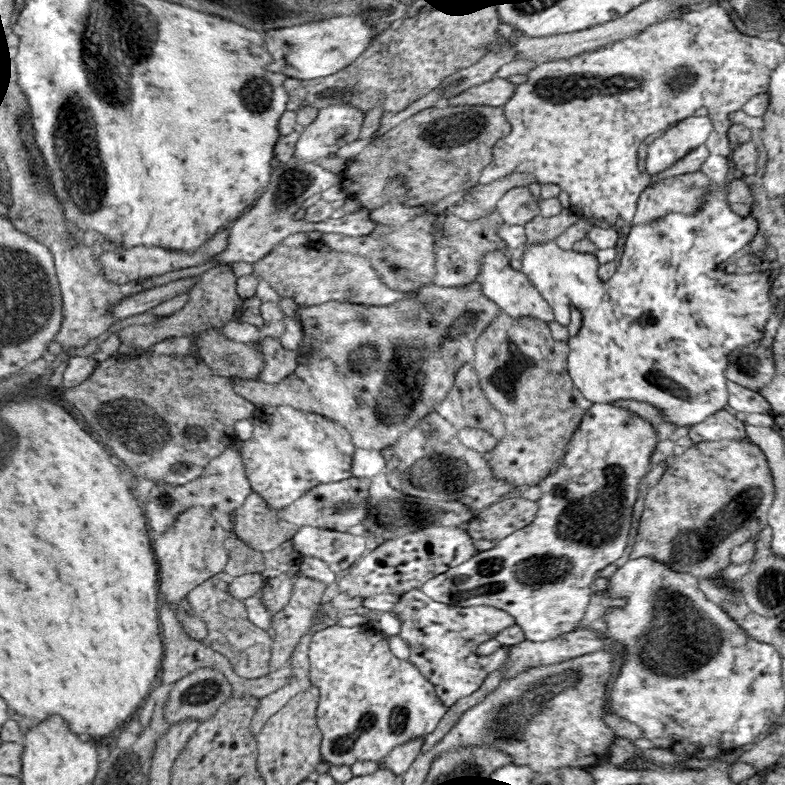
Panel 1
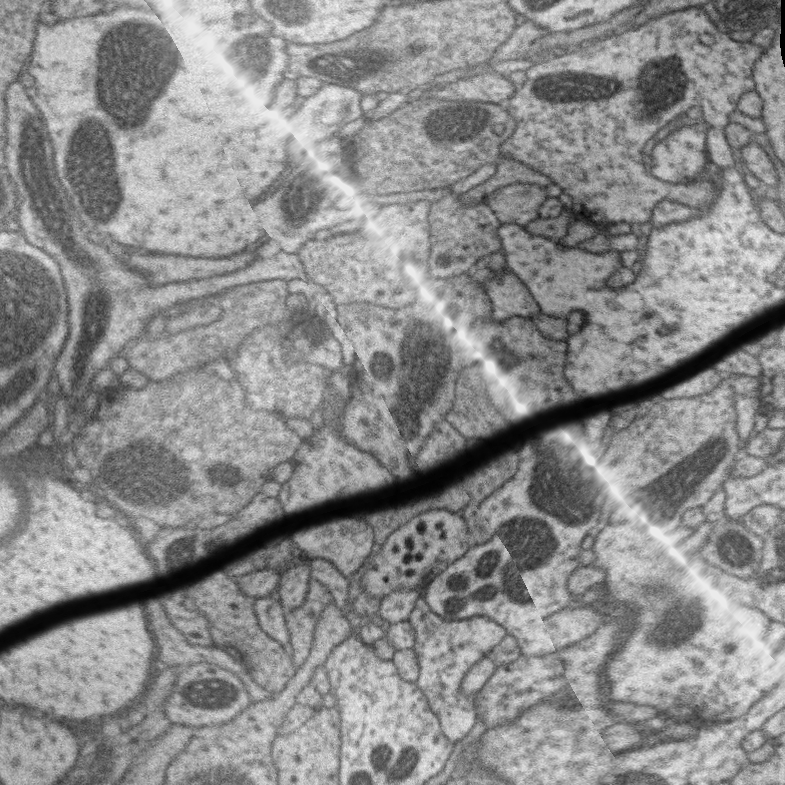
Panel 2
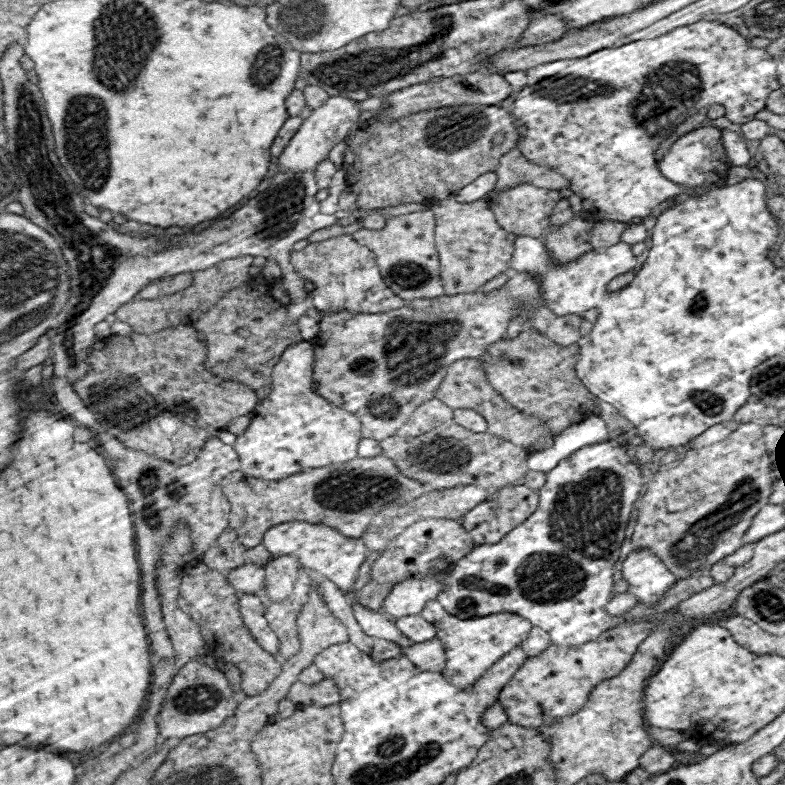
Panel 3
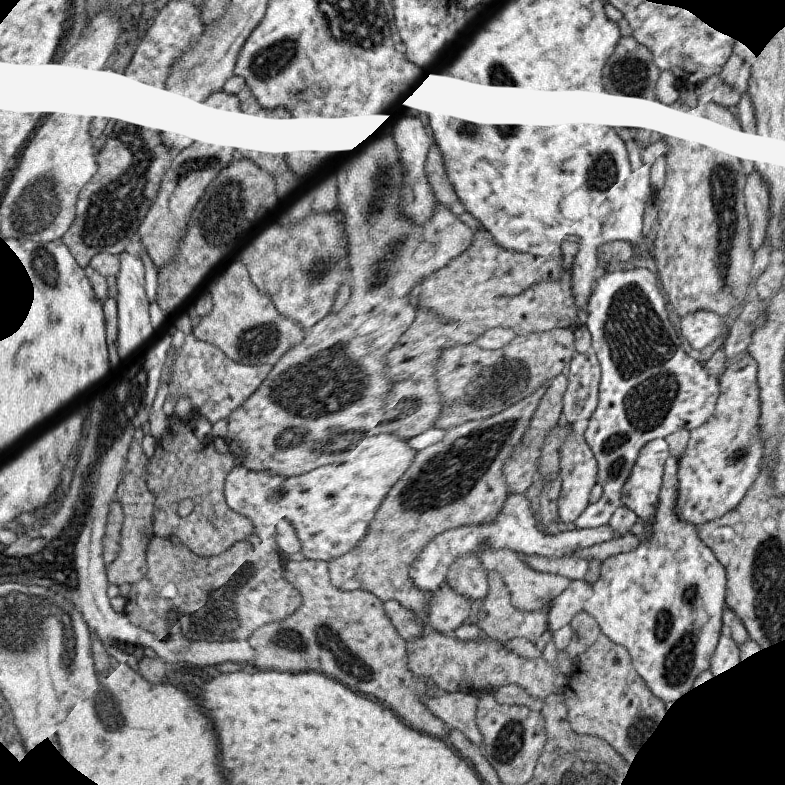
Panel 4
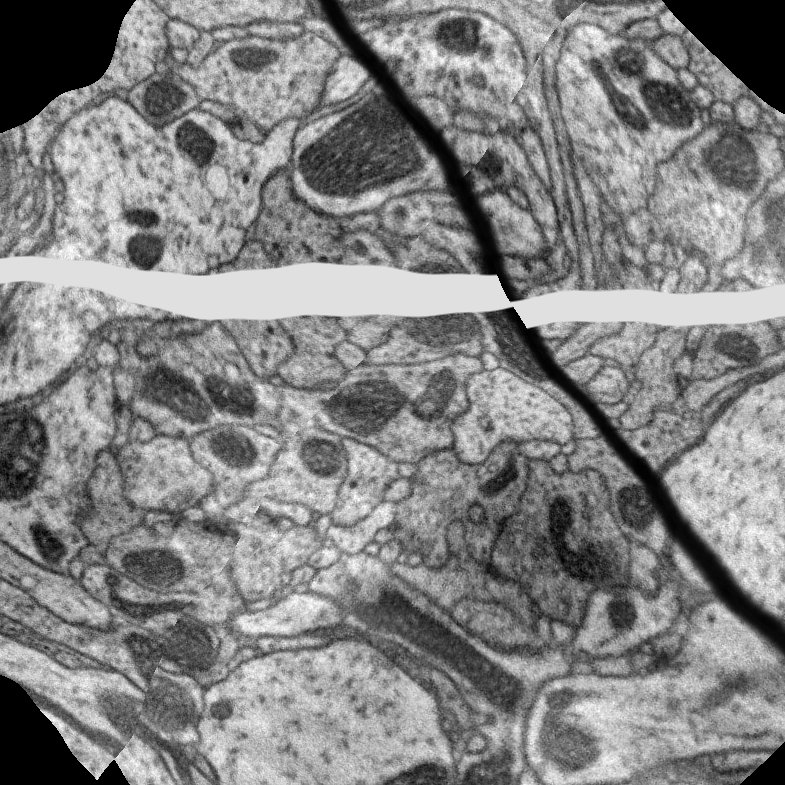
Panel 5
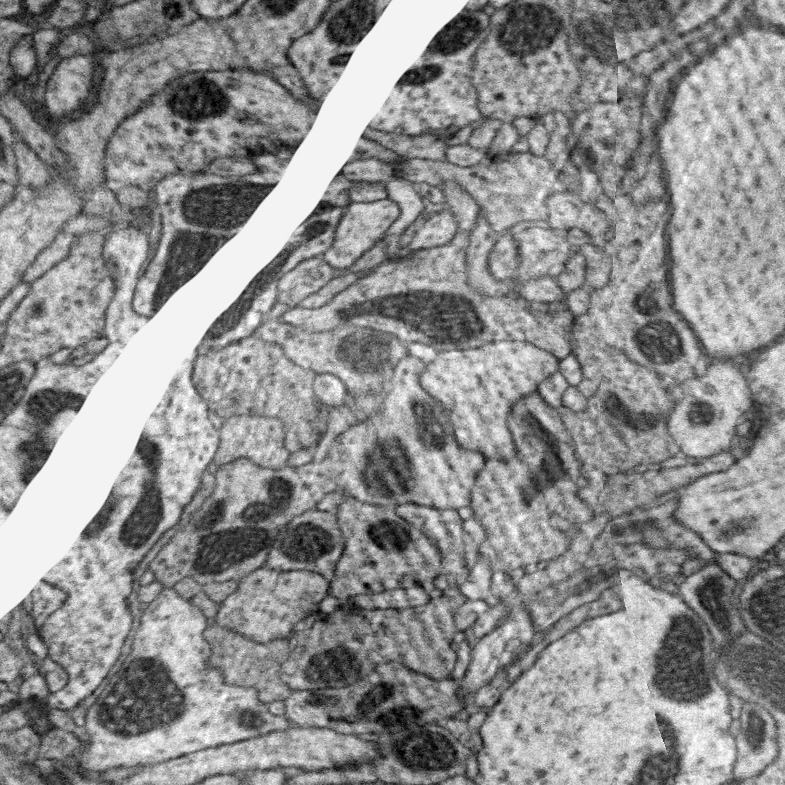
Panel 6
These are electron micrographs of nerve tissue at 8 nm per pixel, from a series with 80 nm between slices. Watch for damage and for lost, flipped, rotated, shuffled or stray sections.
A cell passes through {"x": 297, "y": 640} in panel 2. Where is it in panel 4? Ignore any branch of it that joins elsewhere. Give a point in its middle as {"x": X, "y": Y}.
{"x": 499, "y": 615}

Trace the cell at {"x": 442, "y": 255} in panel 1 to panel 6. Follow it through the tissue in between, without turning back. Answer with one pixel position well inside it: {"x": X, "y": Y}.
{"x": 310, "y": 541}

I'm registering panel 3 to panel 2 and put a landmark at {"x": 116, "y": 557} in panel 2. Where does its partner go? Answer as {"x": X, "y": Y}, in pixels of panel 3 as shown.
{"x": 93, "y": 488}

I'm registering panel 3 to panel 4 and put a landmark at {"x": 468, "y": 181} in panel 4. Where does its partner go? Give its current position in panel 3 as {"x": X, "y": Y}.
{"x": 622, "y": 314}

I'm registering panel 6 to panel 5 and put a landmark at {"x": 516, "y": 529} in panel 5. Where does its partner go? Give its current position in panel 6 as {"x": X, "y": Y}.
{"x": 594, "y": 472}

